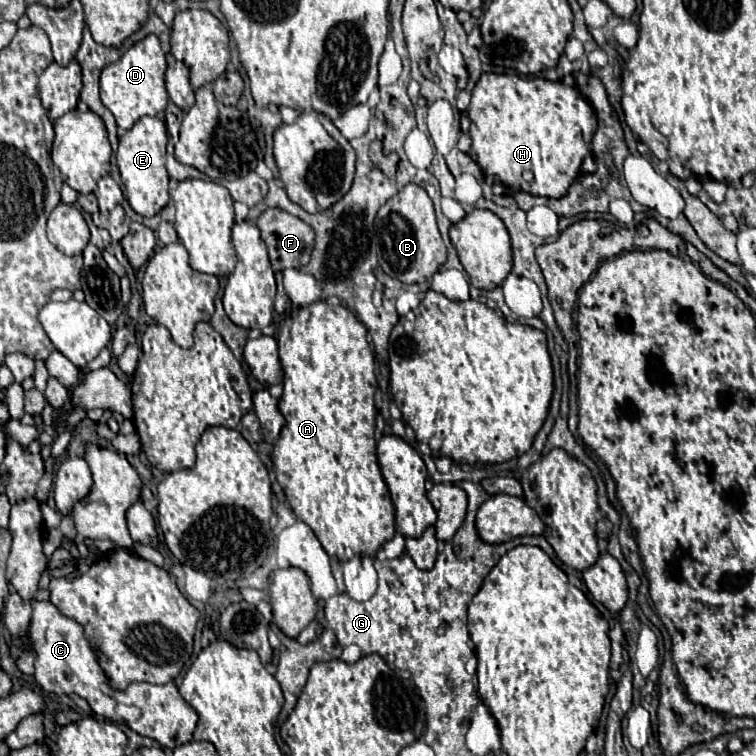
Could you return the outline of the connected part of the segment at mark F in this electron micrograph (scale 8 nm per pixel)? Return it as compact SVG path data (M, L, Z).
M266 208L256 224L268 246L270 262L276 272L284 268L300 270L310 262L316 232L304 220L280 208Z

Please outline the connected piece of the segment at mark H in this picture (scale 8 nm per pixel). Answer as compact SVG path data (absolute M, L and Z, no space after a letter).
M482 74L478 84L472 90L472 100L468 106L470 116L470 138L472 160L494 180L524 190L538 196L560 198L568 190L570 182L578 176L582 160L588 154L588 144L596 130L596 114L586 98L576 88L564 86L562 82L550 82L544 78L524 80L516 74Z

